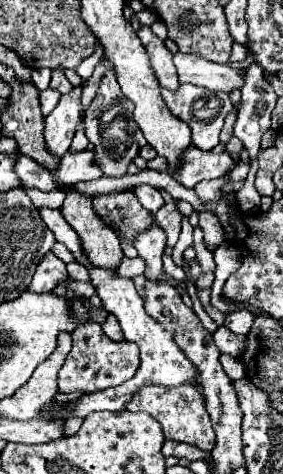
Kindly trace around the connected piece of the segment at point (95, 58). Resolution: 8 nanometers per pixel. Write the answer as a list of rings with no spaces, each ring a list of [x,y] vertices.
[[[93,53],[93,55],[91,55],[91,57],[87,57],[85,61],[81,61],[81,65],[77,67],[77,73],[81,75],[81,79],[83,79],[83,81],[85,81],[87,77],[91,77],[91,73],[93,73],[93,69],[95,69],[95,65],[99,63],[99,59],[101,59],[101,57],[103,57],[103,55],[95,55],[95,53]]]

